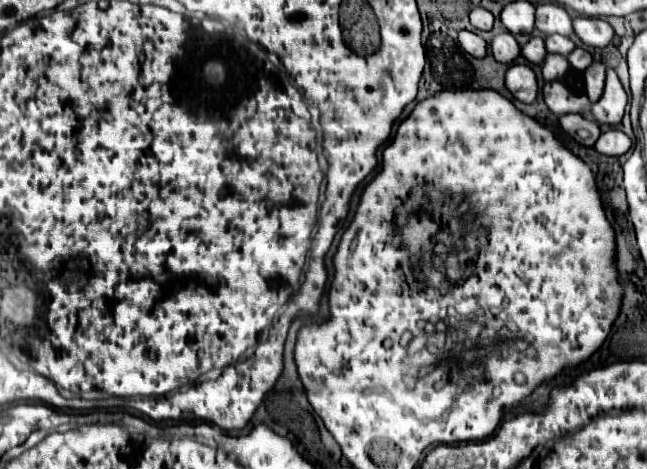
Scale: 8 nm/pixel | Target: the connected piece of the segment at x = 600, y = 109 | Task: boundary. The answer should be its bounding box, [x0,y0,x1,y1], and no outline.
[592,68,628,126]

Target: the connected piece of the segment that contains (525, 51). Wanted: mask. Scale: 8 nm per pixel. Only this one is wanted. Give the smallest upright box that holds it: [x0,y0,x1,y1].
[522,38,548,64]

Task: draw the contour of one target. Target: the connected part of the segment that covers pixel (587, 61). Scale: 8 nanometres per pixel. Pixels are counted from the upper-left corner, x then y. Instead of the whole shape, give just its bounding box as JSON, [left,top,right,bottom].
[568,48,592,72]

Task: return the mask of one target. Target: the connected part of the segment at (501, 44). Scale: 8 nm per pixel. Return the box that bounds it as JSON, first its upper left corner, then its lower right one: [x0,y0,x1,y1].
[490,32,520,64]

